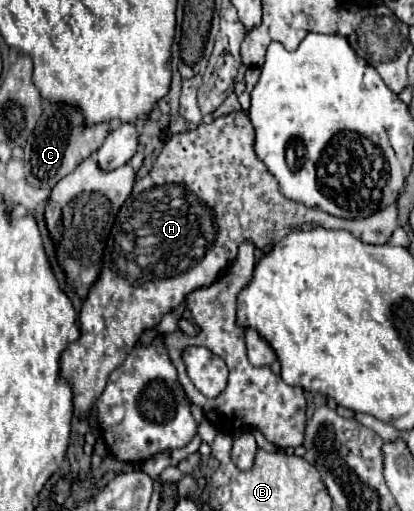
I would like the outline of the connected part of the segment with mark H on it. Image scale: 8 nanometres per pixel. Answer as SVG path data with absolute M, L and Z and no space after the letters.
M246 112L226 114L216 118L212 124L200 124L190 132L174 134L162 148L150 174L134 184L130 198L120 208L104 250L100 276L92 284L80 310L80 338L62 352L60 374L72 386L74 414L84 416L94 406L94 400L102 394L110 372L126 360L126 354L130 354L146 328L156 328L160 318L176 308L186 294L212 284L222 274L228 262L236 256L242 240L254 242L258 250L270 250L270 246L280 242L290 230L312 230L318 226L328 230L348 230L366 244L386 244L398 228L398 206L386 206L368 218L342 220L286 198L278 190L276 178L254 154L254 128Z

